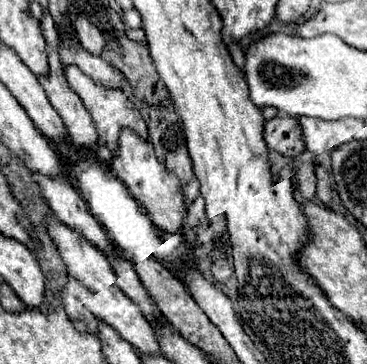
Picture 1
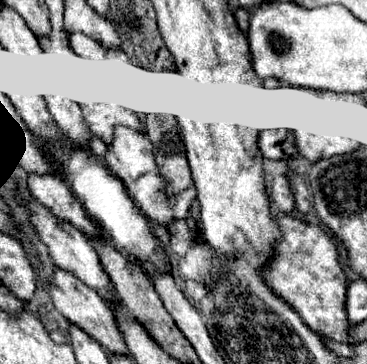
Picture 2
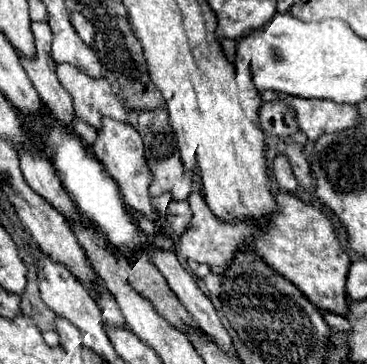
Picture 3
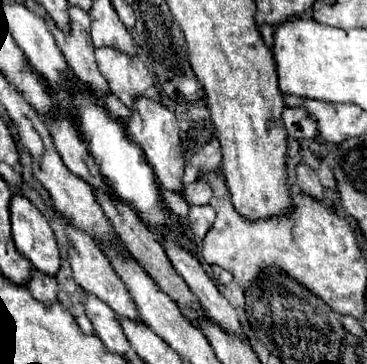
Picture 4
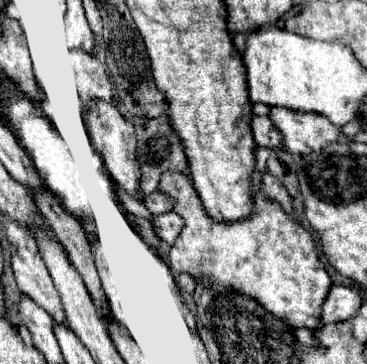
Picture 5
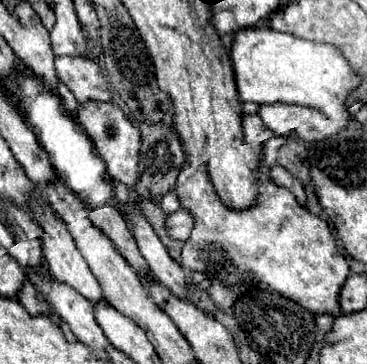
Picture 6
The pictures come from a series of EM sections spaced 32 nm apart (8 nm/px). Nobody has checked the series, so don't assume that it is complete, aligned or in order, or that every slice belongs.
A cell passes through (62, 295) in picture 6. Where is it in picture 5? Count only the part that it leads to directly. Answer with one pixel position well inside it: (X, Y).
(41, 325)

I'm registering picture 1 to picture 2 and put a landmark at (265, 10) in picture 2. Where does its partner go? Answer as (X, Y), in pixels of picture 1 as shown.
(259, 41)

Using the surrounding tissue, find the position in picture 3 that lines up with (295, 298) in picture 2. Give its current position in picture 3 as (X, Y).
(300, 273)

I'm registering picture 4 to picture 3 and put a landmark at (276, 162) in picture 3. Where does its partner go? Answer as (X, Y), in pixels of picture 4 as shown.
(301, 167)

